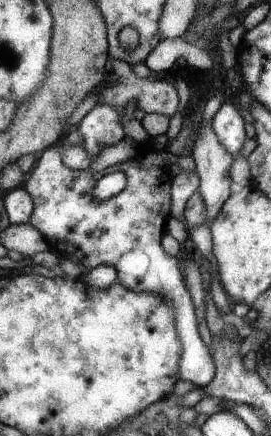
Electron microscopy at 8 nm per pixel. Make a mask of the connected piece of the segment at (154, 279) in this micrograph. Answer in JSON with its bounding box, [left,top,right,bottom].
[24,136,215,389]

